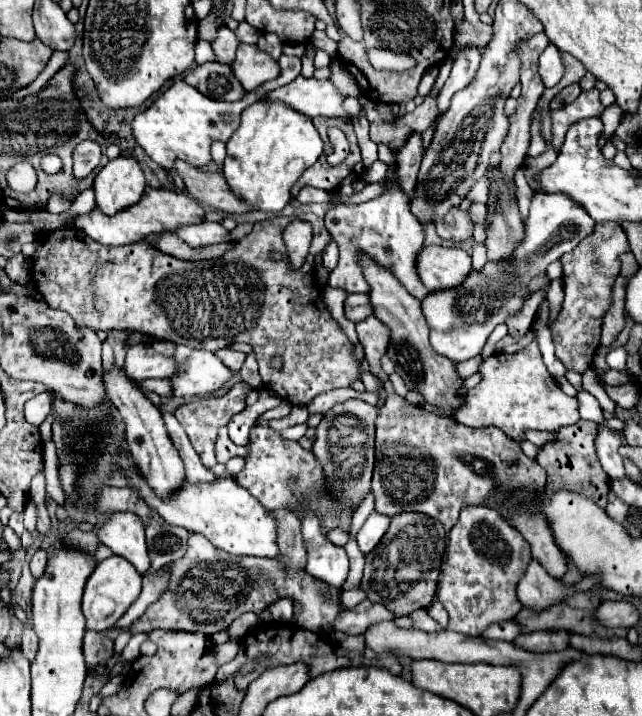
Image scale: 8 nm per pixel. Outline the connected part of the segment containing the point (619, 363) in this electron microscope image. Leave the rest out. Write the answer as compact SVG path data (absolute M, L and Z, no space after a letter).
M624 346L612 350L612 352L608 354L606 362L608 362L608 366L614 368L614 370L624 370L624 368L626 368L626 350L624 350Z

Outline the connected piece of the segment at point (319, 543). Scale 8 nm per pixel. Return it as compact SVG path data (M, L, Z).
M314 514L304 516L302 536L304 536L304 546L306 546L306 556L308 556L306 572L334 588L340 588L350 568L346 550L340 546L334 546L326 538Z

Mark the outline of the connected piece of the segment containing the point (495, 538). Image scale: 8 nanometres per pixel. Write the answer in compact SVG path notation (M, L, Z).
M484 504L462 508L458 524L448 534L446 560L438 582L438 600L450 614L446 628L480 636L492 622L512 620L520 612L516 586L530 560L530 544L498 512Z

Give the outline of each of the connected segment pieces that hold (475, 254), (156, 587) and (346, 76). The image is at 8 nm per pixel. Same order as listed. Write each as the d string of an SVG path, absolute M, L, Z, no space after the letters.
M474 244L474 248L472 248L472 270L474 272L480 272L486 262L488 262L486 260L486 246Z
M160 568L158 572L152 572L152 574L146 574L144 580L142 580L142 592L138 596L138 600L128 608L128 612L116 622L114 628L118 630L126 630L134 620L138 620L146 608L150 604L154 604L160 594L164 594L168 590L168 582L170 582L170 574L172 570L170 568Z
M332 60L332 82L346 96L360 96L360 90L358 90L358 84L356 84L354 76L338 60Z

